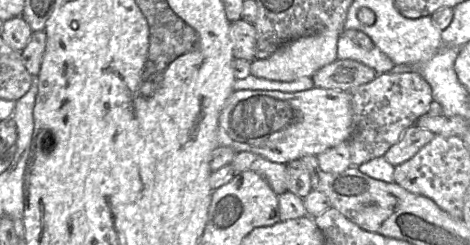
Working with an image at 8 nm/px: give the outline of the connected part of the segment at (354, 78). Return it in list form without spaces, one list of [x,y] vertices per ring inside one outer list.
[[[337,59],[320,68],[311,78],[316,87],[352,92],[376,76],[373,68],[359,61]]]

